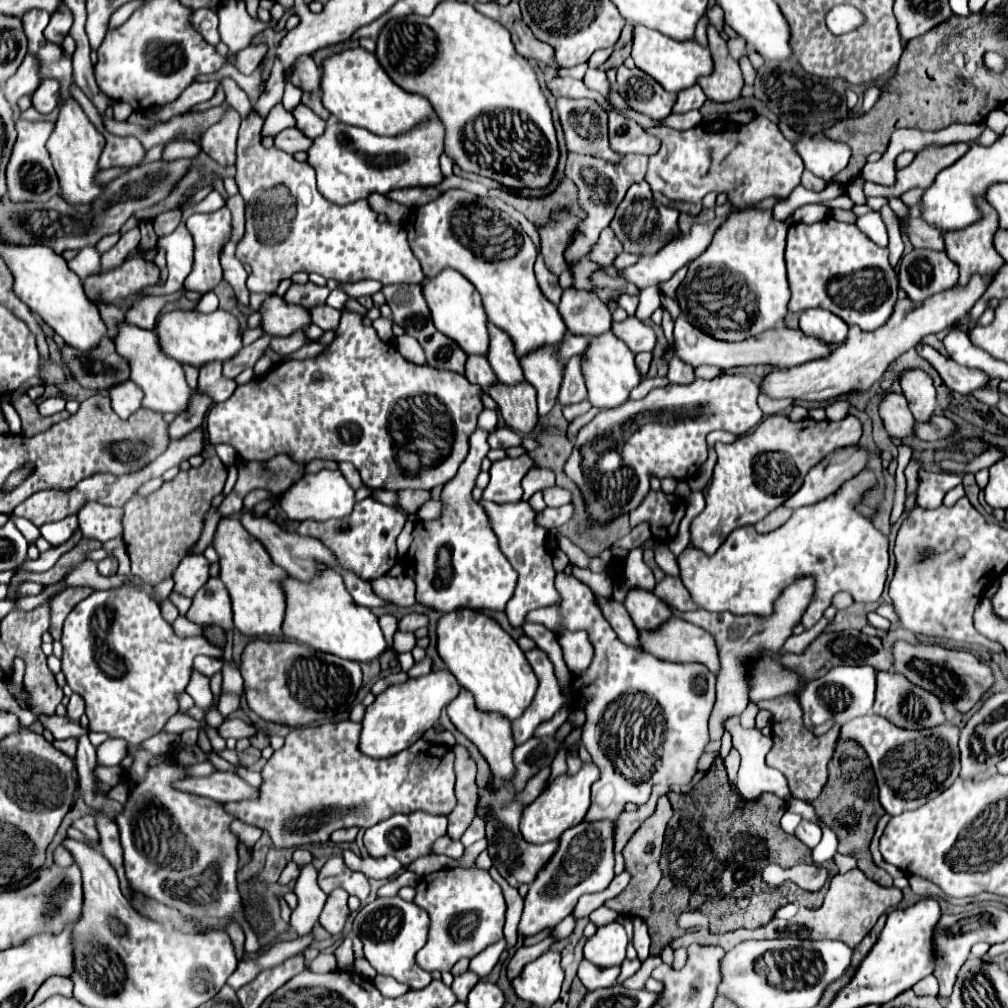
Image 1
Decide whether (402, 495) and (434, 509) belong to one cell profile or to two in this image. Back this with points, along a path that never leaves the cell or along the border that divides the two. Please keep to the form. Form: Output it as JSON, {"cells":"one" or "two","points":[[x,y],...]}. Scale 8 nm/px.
{"cells":"two","points":[[414,513],[417,511],[417,508],[419,508],[419,506],[423,504],[424,501],[430,500]]}

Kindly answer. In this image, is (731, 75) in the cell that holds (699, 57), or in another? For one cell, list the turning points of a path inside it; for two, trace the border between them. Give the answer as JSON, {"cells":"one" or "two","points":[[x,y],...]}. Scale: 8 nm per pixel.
{"cells":"two","points":[[697,84],[697,80],[701,76],[709,75],[712,72],[713,61],[711,58],[711,53],[709,52],[708,48]]}

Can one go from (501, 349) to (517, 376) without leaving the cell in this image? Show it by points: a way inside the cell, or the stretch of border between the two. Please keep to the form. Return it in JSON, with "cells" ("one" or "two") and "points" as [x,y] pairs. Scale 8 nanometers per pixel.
{"cells":"one","points":[[512,360]]}

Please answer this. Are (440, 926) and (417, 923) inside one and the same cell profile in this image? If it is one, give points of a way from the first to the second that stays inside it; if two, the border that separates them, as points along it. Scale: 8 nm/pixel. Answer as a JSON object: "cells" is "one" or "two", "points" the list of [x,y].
{"cells":"two","points":[[413,902],[419,908],[426,910],[430,918],[427,943],[417,952],[415,962],[420,969],[431,973]]}

